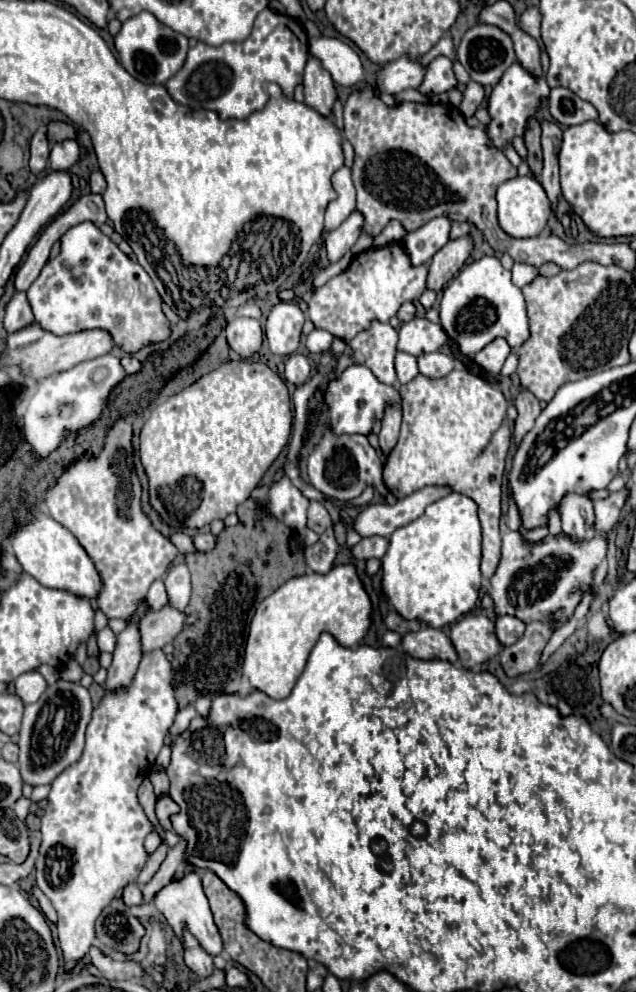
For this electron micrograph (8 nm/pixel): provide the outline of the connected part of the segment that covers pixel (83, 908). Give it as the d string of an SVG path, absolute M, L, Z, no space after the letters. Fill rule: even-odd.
M158 649L142 655L138 673L126 693L106 693L94 709L86 731L86 747L82 757L66 767L54 781L48 795L50 803L42 817L42 847L36 859L36 885L52 901L58 913L58 939L64 953L64 971L74 973L94 943L94 921L100 911L114 899L114 895L134 881L144 867L148 855L144 851L144 837L152 831L152 823L144 815L136 791L150 771L156 755L164 745L168 727L178 711L172 691L172 667L166 655Z

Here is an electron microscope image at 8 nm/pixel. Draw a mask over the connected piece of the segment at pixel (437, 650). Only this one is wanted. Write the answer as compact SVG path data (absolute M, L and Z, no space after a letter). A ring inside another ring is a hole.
M422 627L416 633L406 633L402 637L402 649L416 659L442 659L450 663L458 661L452 641L440 629L432 627Z

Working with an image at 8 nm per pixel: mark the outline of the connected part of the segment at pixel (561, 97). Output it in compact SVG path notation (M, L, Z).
M564 87L552 89L548 103L550 103L552 117L564 127L598 119L598 111L590 103L582 101L578 95L574 95L570 89L564 89Z

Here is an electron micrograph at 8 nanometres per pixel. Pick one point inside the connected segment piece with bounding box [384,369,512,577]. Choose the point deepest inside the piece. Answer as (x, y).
(455, 433)

